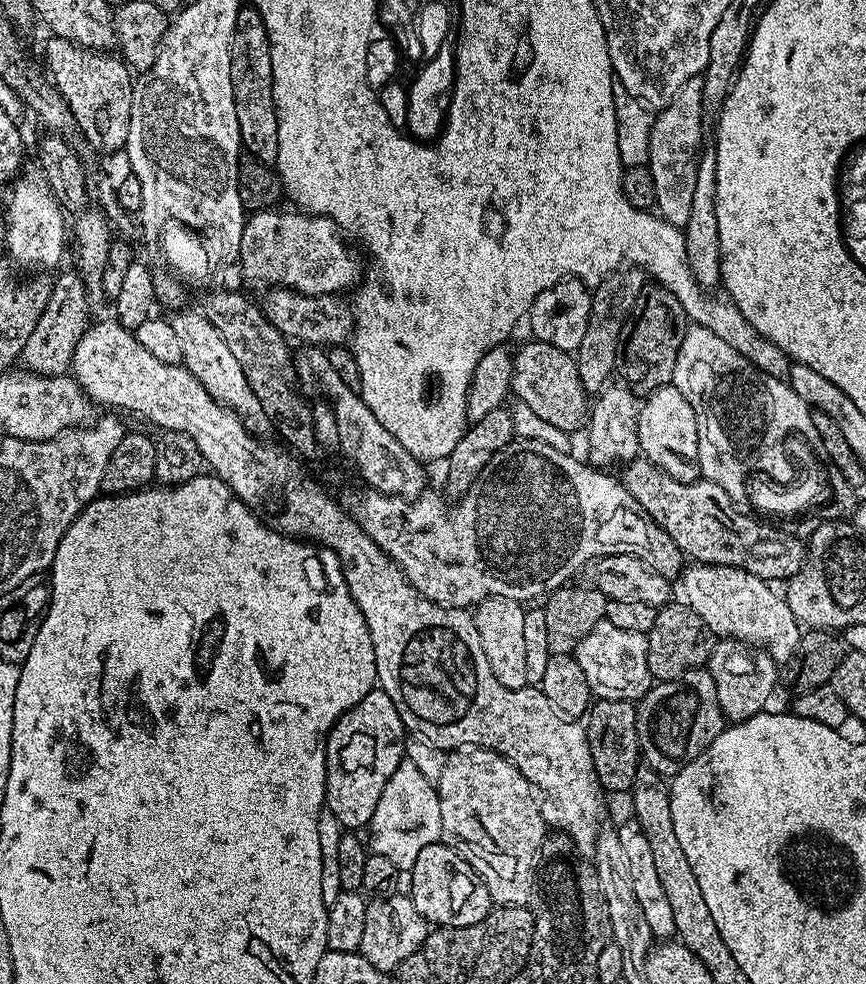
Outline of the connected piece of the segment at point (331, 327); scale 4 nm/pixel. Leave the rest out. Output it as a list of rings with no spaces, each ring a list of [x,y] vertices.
[[[272,286],[262,299],[264,316],[289,341],[301,340],[304,346],[340,346],[352,334],[352,310],[339,295],[303,296],[291,288]]]

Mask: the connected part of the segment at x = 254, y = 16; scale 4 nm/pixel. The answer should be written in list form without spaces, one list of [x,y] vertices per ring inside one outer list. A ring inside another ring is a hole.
[[[251,6],[241,7],[234,22],[234,38],[230,42],[230,82],[234,86],[234,110],[238,114],[241,145],[247,155],[265,162],[275,161],[278,154],[278,118],[272,89],[272,59],[266,22]]]

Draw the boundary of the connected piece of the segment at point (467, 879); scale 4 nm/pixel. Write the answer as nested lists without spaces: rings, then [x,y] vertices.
[[[444,842],[426,846],[422,854],[418,854],[418,862],[410,869],[412,889],[410,895],[414,906],[418,906],[418,914],[428,921],[429,925],[441,928],[461,928],[474,926],[474,922],[482,922],[494,905],[490,898],[490,890],[486,890],[486,882],[455,847],[447,848]]]

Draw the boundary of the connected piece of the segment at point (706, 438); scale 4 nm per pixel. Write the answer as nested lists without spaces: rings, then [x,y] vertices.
[[[692,326],[687,329],[682,338],[681,348],[678,350],[671,383],[682,394],[682,398],[686,398],[686,402],[690,402],[690,406],[694,406],[694,414],[698,422],[698,460],[700,461],[701,477],[722,486],[722,490],[726,490],[726,494],[730,494],[732,505],[741,510],[744,510],[744,492],[740,488],[740,476],[744,476],[744,464],[740,464],[740,456],[732,456],[732,440],[764,440],[764,432],[788,432],[788,428],[800,428],[800,432],[812,432],[812,421],[809,419],[810,406],[802,398],[798,398],[798,394],[794,394],[794,390],[790,387],[788,381],[779,380],[770,374],[762,374],[762,370],[758,370],[758,366],[754,366],[746,358],[742,358],[742,354],[738,354],[738,350],[734,350],[734,346],[722,342],[722,338],[718,338],[718,334],[714,334],[714,330],[709,328]]]

